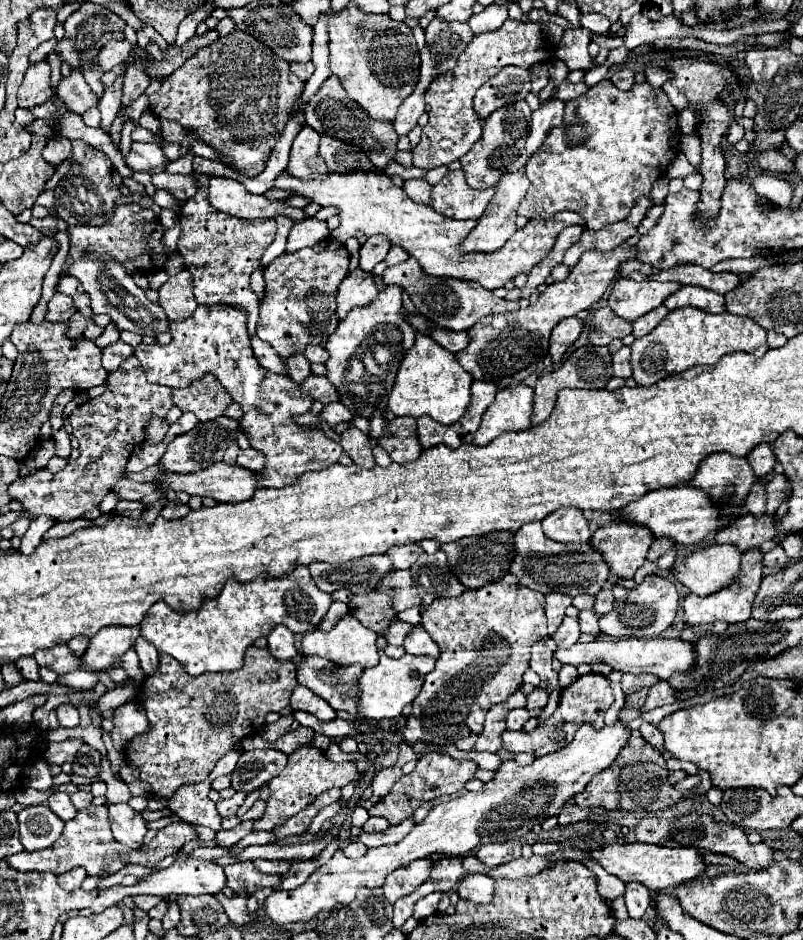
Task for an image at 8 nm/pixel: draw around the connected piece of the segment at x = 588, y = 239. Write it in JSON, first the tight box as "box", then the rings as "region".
{"box":[563,195,655,267],"region":[[[641,195],[641,197],[637,197],[637,201],[633,205],[633,211],[629,213],[627,219],[617,221],[613,225],[607,225],[605,229],[599,229],[599,231],[591,231],[591,229],[583,231],[581,239],[565,253],[563,263],[569,265],[569,267],[575,267],[577,261],[581,259],[583,251],[589,251],[589,249],[599,249],[599,251],[615,249],[617,245],[621,245],[623,241],[627,241],[629,237],[633,237],[637,233],[637,225],[645,217],[647,209],[653,207],[653,205],[655,203],[653,203],[651,195]]]}

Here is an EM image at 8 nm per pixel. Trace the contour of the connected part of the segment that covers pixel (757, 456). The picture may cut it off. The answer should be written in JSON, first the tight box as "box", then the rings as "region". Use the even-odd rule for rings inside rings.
{"box":[747,443,775,477],"region":[[[759,443],[749,455],[747,455],[753,471],[757,477],[765,477],[773,471],[773,465],[775,465],[775,455],[773,455],[773,449],[769,443]]]}

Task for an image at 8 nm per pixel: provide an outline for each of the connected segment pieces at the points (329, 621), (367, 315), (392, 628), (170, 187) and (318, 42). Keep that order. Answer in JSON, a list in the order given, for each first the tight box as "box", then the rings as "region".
[{"box":[321,601,349,631],"region":[[[335,601],[331,607],[329,607],[329,613],[325,615],[325,619],[321,621],[321,629],[323,631],[329,631],[329,629],[333,629],[333,625],[345,615],[345,613],[349,613],[349,607],[345,605],[345,603],[341,603],[341,601]]]},{"box":[325,285,415,419],"region":[[[387,285],[369,305],[353,307],[325,345],[331,355],[325,363],[327,379],[337,387],[341,403],[367,419],[373,409],[385,409],[399,363],[413,347],[413,341],[415,329],[403,315],[401,287]]]},{"box":[385,621,413,645],"region":[[[393,621],[393,625],[389,625],[389,629],[385,631],[385,641],[387,645],[403,645],[405,633],[411,629],[413,625],[403,623],[403,621]]]},{"box":[151,171,197,201],"region":[[[163,171],[163,173],[155,173],[151,182],[157,189],[169,191],[179,201],[187,201],[189,197],[193,197],[197,193],[197,179],[193,175],[183,177],[183,175],[171,175],[171,173]]]},{"box":[301,19,329,105],"region":[[[319,19],[313,31],[313,63],[315,63],[315,73],[311,75],[311,79],[305,83],[305,93],[301,97],[303,105],[307,103],[309,97],[313,97],[313,93],[317,93],[317,89],[321,87],[321,83],[325,81],[325,77],[329,77],[329,47],[325,45],[325,19]]]}]

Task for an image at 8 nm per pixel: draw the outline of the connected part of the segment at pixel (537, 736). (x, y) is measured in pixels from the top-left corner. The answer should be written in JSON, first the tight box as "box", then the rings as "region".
{"box":[503,673,613,757],"region":[[[595,673],[581,675],[575,683],[571,683],[567,689],[563,689],[559,707],[555,709],[555,713],[547,721],[539,723],[531,733],[527,733],[527,731],[505,731],[503,733],[503,747],[509,753],[533,753],[535,757],[555,753],[557,749],[563,749],[573,741],[573,735],[577,733],[577,729],[583,723],[591,723],[595,729],[603,729],[603,725],[605,725],[603,715],[611,707],[611,703],[613,703],[613,693],[611,693],[607,677],[595,675]]]}

